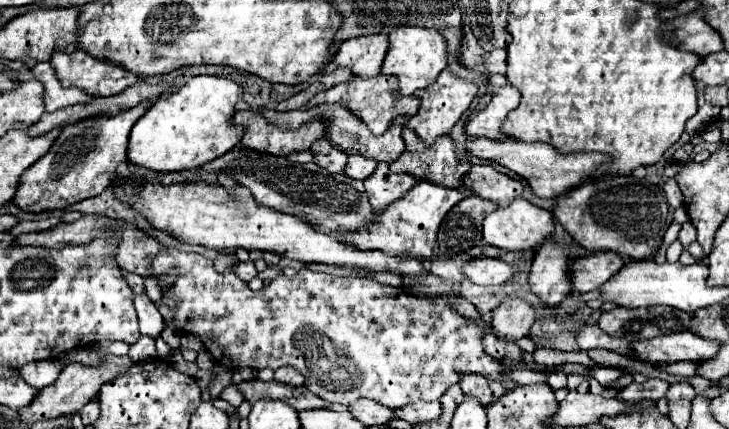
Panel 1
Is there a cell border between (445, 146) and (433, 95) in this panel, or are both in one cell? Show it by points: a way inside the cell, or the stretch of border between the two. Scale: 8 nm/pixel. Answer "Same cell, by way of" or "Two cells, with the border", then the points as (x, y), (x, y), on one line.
Two cells, with the border (404, 126), (407, 125), (416, 134), (419, 134), (420, 140), (423, 140), (426, 146), (431, 146), (435, 143), (437, 137), (449, 134)

